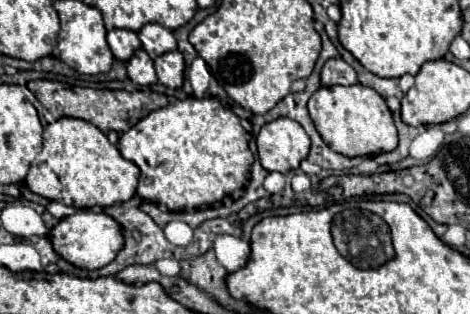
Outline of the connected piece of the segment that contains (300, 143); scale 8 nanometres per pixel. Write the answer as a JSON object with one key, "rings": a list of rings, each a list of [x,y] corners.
{"rings":[[[278,118],[262,126],[258,138],[258,158],[268,172],[290,172],[310,152],[310,138],[304,128],[290,120]]]}

